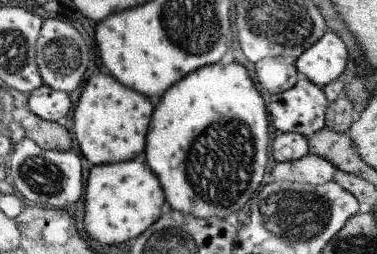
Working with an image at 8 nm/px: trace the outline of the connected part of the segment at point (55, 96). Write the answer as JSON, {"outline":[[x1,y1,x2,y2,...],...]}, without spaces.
{"outline":[[45,84,34,89,28,101,30,112,48,122,57,122,58,119,66,117,72,107,68,94,51,89]]}

